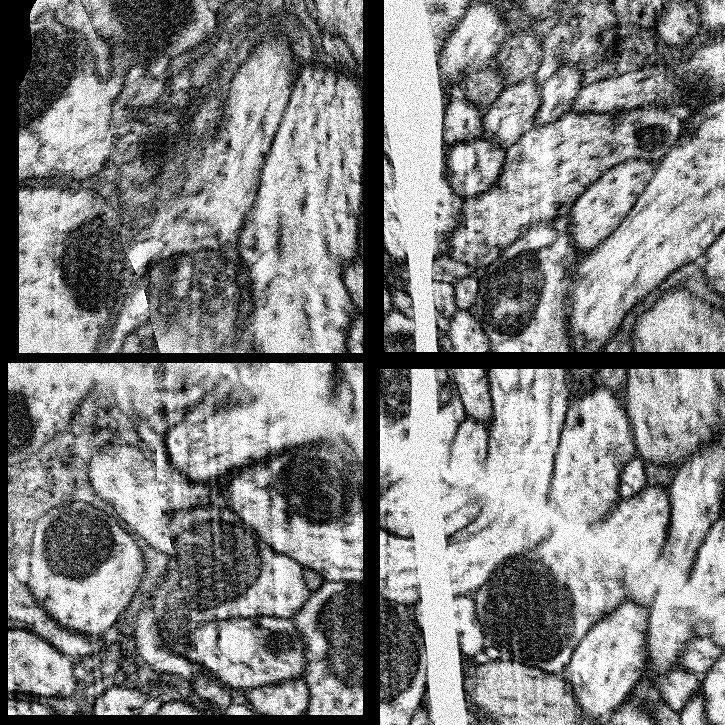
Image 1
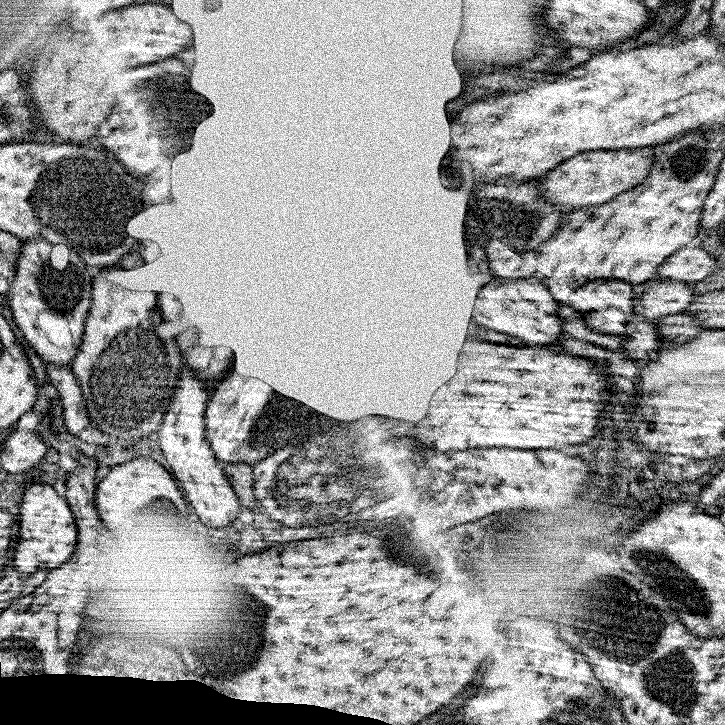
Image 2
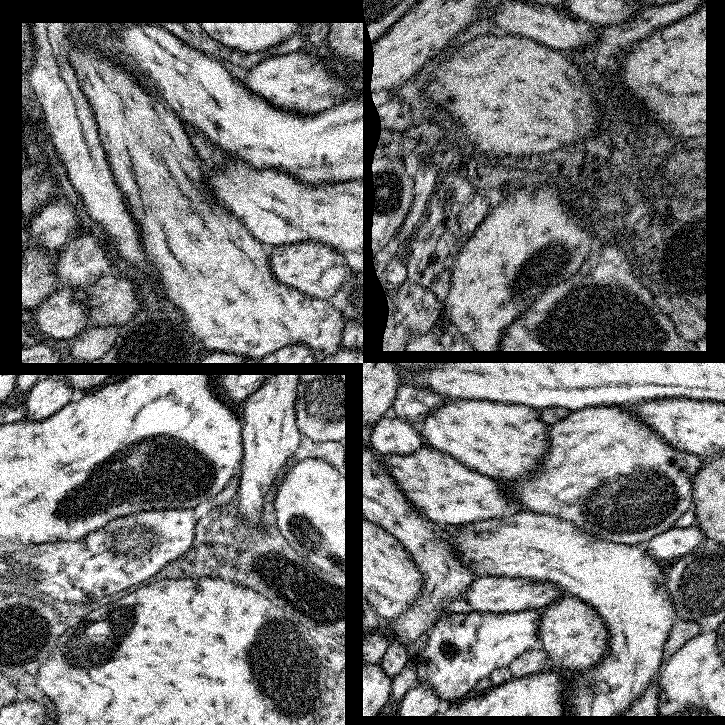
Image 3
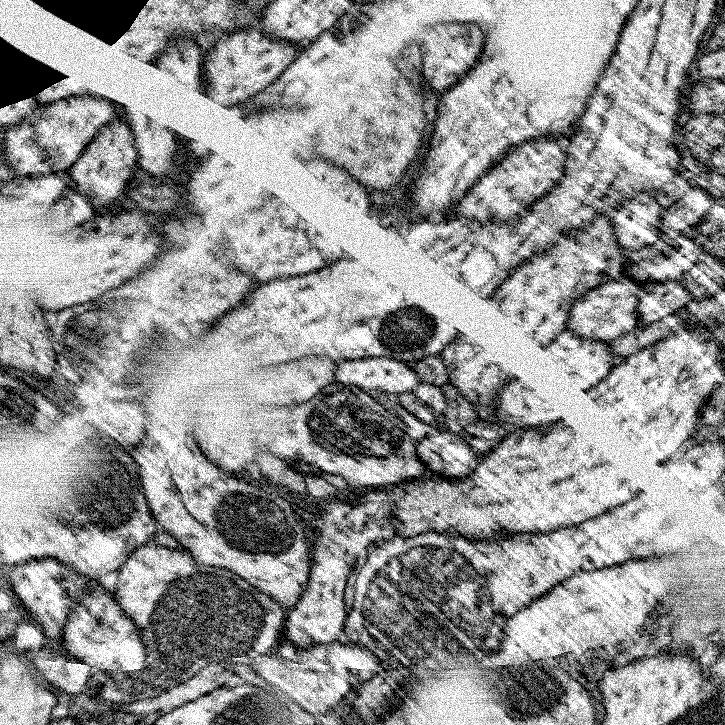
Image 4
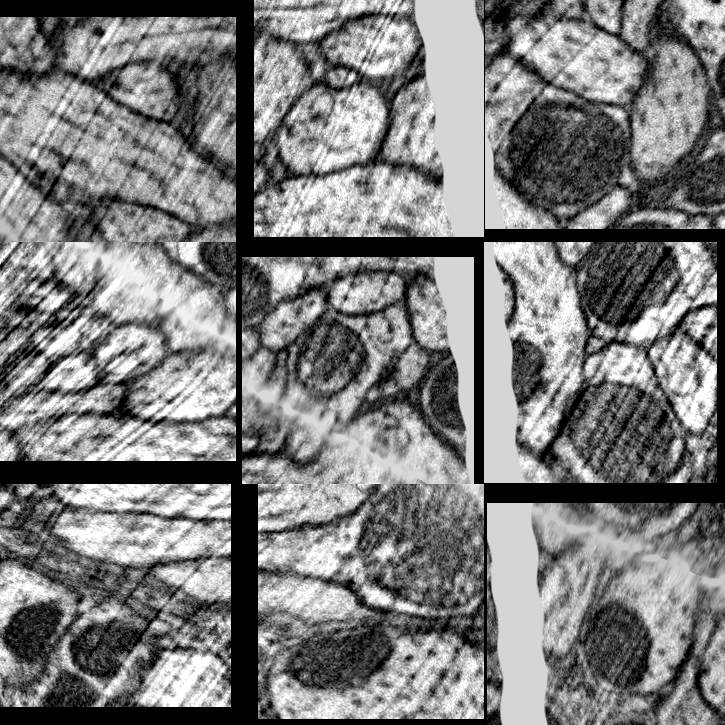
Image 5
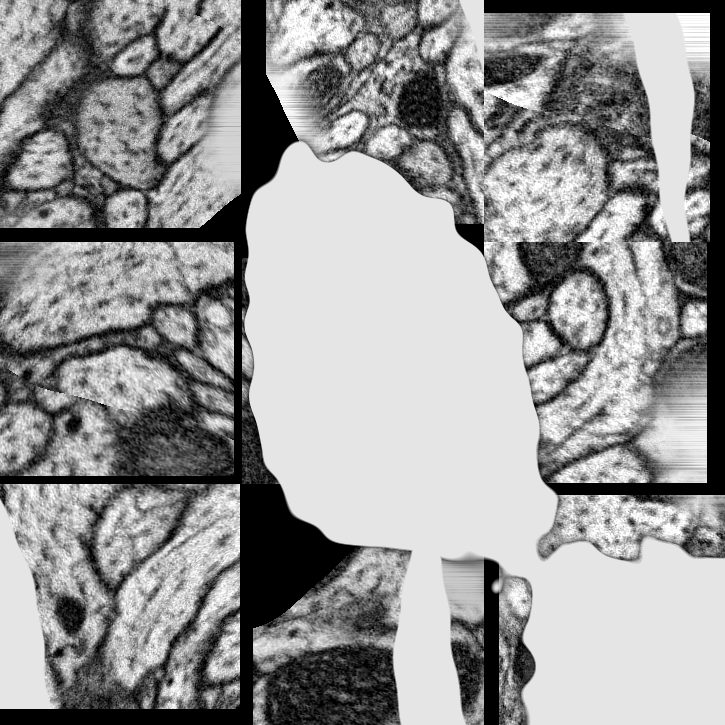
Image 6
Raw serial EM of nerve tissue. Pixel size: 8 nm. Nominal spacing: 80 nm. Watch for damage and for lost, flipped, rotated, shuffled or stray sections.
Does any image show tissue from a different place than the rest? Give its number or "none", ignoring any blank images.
none

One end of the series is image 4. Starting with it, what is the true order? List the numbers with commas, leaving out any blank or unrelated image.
4, 5, 1, 2, 6, 3

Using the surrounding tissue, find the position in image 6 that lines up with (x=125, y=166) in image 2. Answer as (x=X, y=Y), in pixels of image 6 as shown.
(x=701, y=300)

